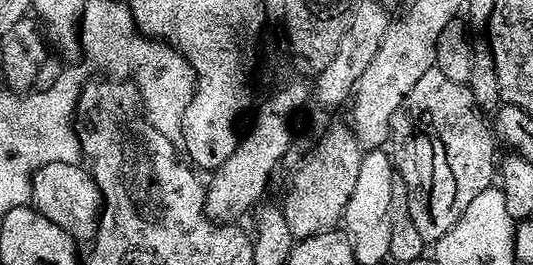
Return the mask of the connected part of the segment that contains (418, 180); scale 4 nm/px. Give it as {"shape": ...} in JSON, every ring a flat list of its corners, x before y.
{"shape":[[436,66,421,73,397,109,393,124,393,143,399,146,397,171,409,189,409,217,425,241,449,233,461,213,469,209,469,201,492,186,496,178,497,143,482,118,470,87,445,77]]}

